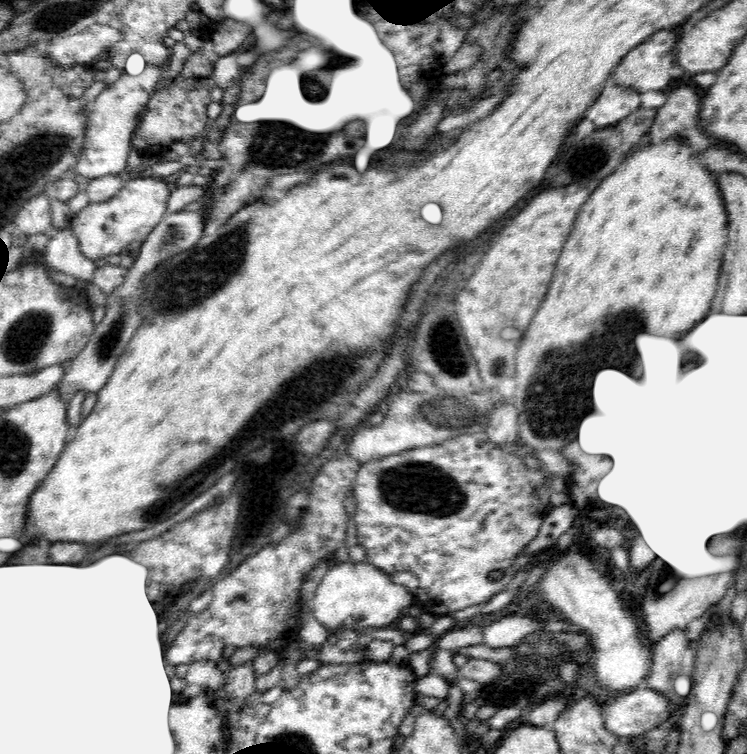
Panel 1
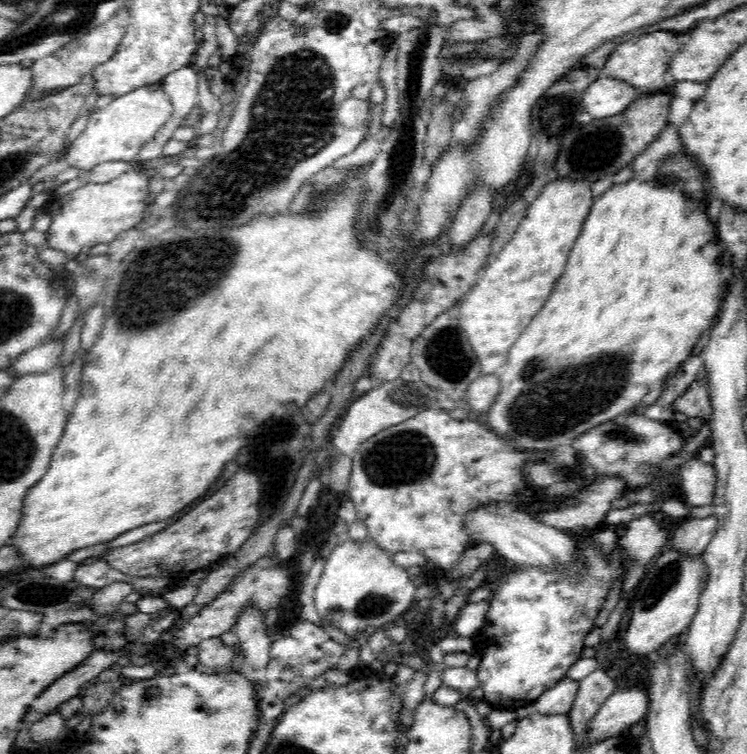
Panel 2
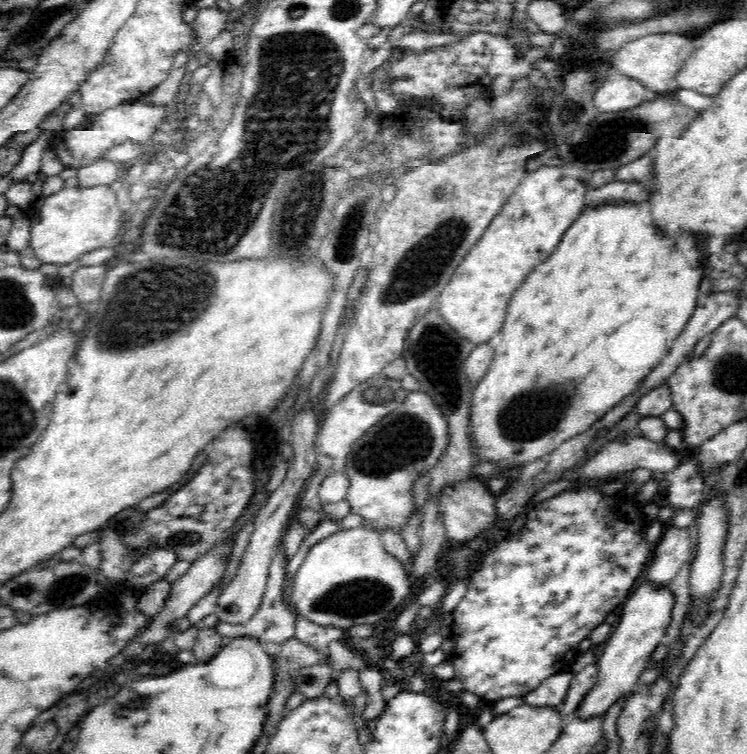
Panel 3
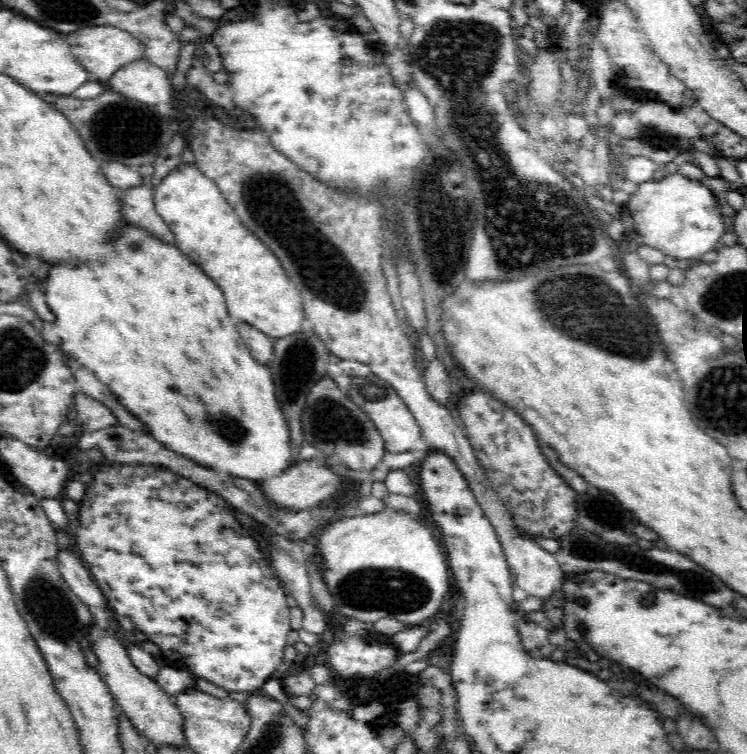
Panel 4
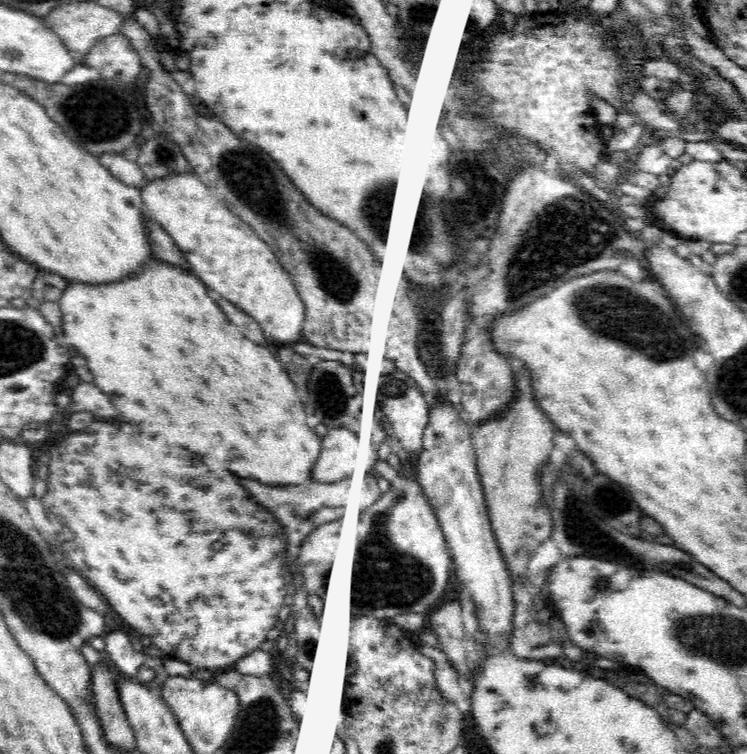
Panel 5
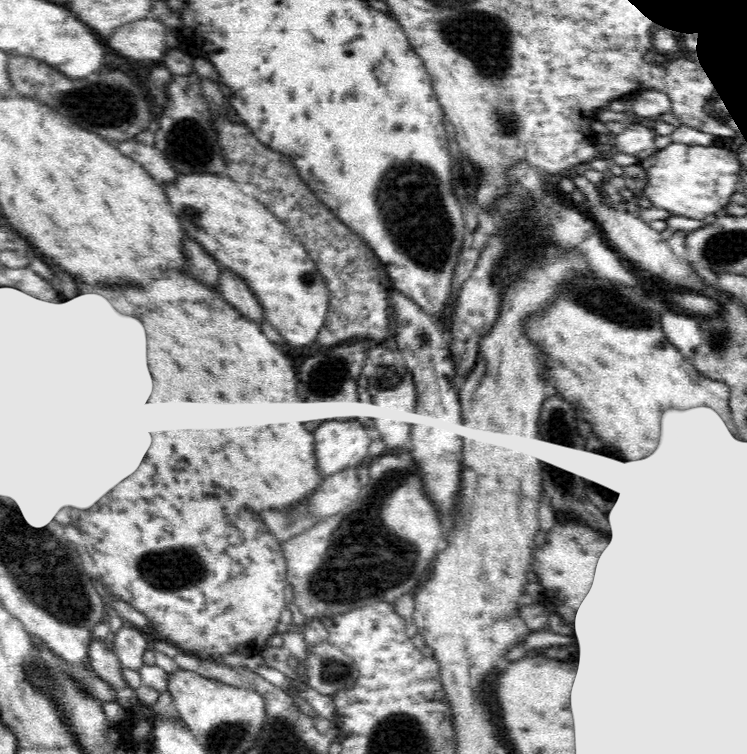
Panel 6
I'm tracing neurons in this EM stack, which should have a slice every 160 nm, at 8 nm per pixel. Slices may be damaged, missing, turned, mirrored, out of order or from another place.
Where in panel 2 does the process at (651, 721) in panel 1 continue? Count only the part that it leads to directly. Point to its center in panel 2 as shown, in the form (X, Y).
(622, 709)

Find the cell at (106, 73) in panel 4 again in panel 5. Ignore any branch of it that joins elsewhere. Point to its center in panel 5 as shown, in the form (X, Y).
(80, 25)

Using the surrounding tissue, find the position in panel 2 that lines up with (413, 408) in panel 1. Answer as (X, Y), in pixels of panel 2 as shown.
(403, 398)

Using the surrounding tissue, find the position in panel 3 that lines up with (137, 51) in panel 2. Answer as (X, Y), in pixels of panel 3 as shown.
(134, 58)

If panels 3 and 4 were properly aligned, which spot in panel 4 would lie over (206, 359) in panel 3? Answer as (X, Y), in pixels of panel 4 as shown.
(529, 359)

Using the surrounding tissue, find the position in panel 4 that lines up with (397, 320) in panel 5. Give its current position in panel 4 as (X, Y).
(387, 316)

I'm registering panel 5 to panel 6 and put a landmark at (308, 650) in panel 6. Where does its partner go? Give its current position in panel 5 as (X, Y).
(300, 635)

